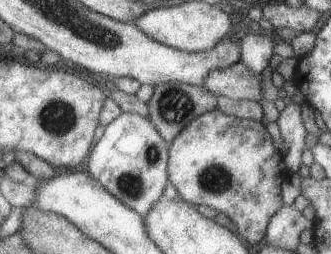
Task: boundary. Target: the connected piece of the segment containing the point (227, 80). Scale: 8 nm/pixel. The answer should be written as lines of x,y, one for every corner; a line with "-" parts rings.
238,62
223,70
214,70
207,74
203,85
215,96
226,96
233,100
262,101
260,74
250,71

